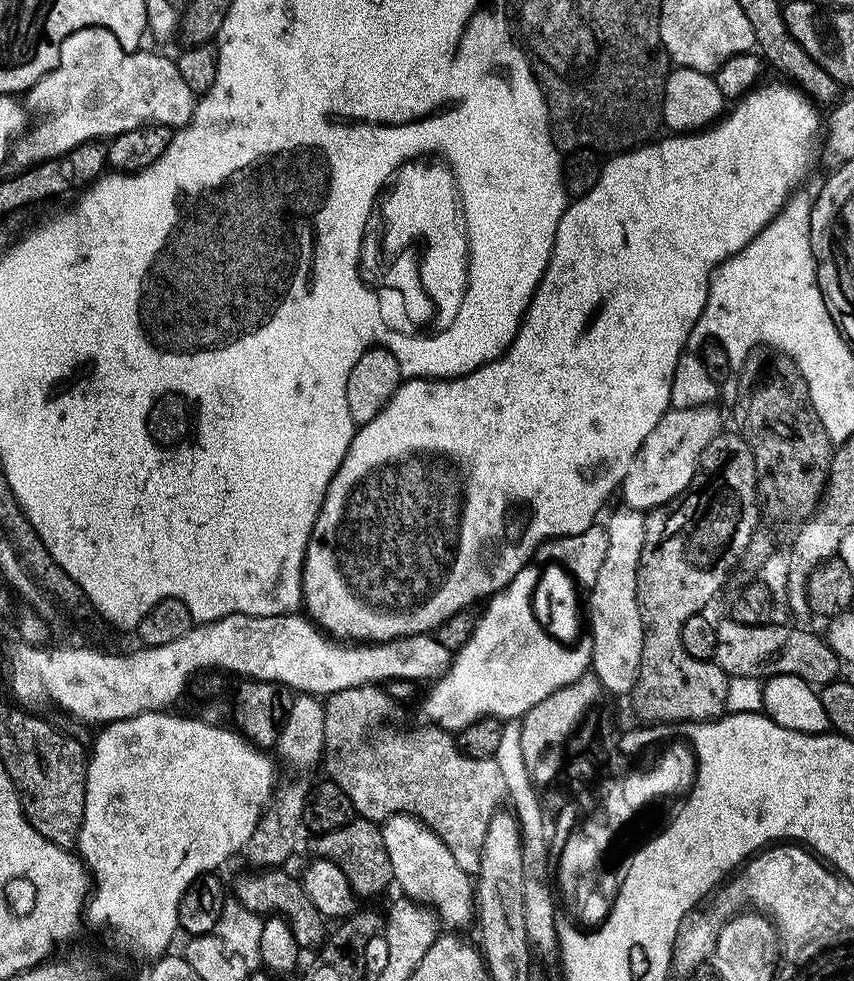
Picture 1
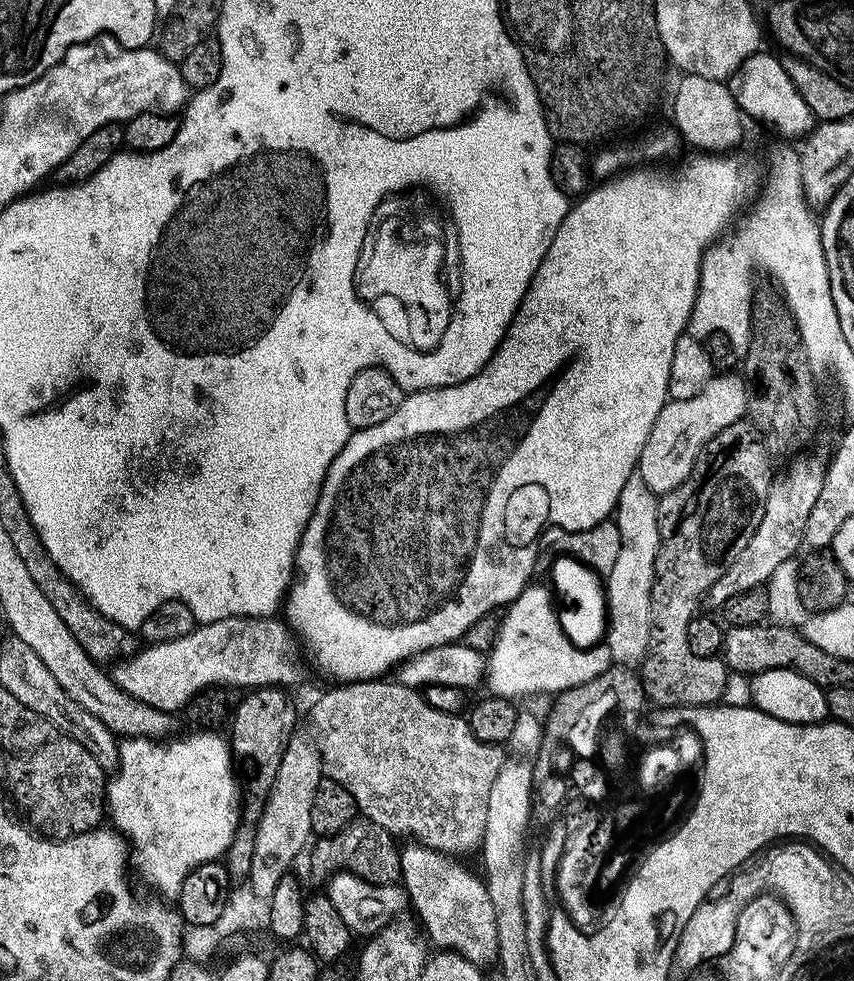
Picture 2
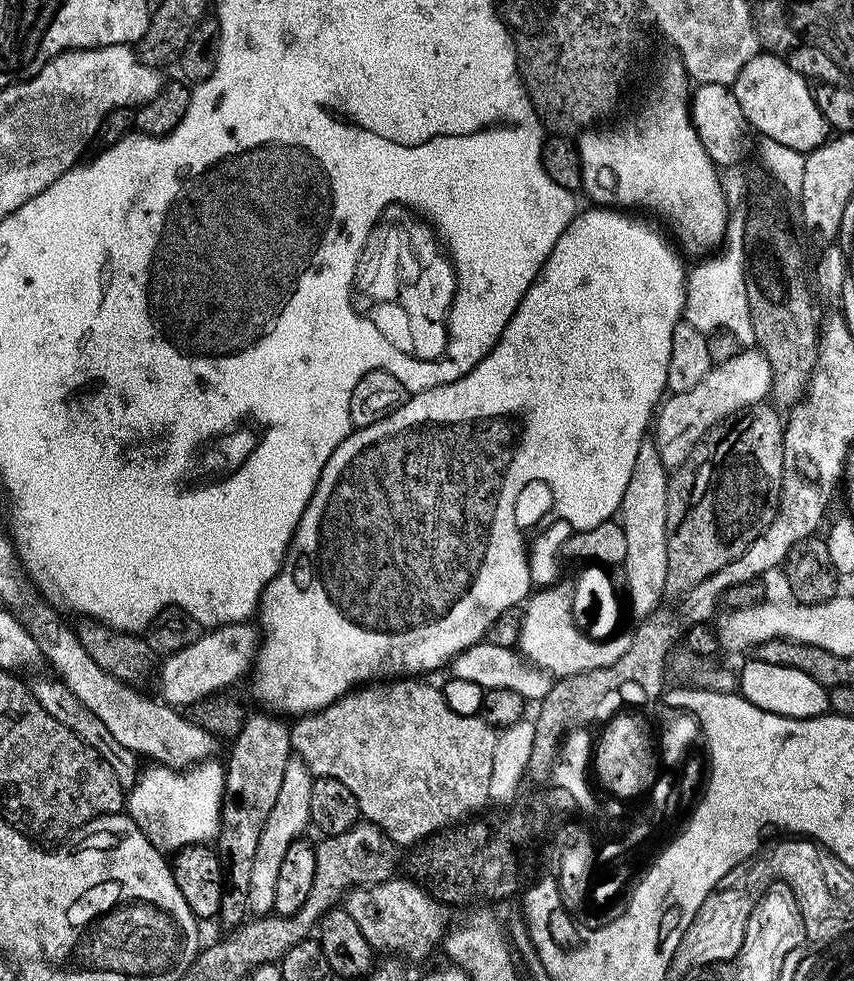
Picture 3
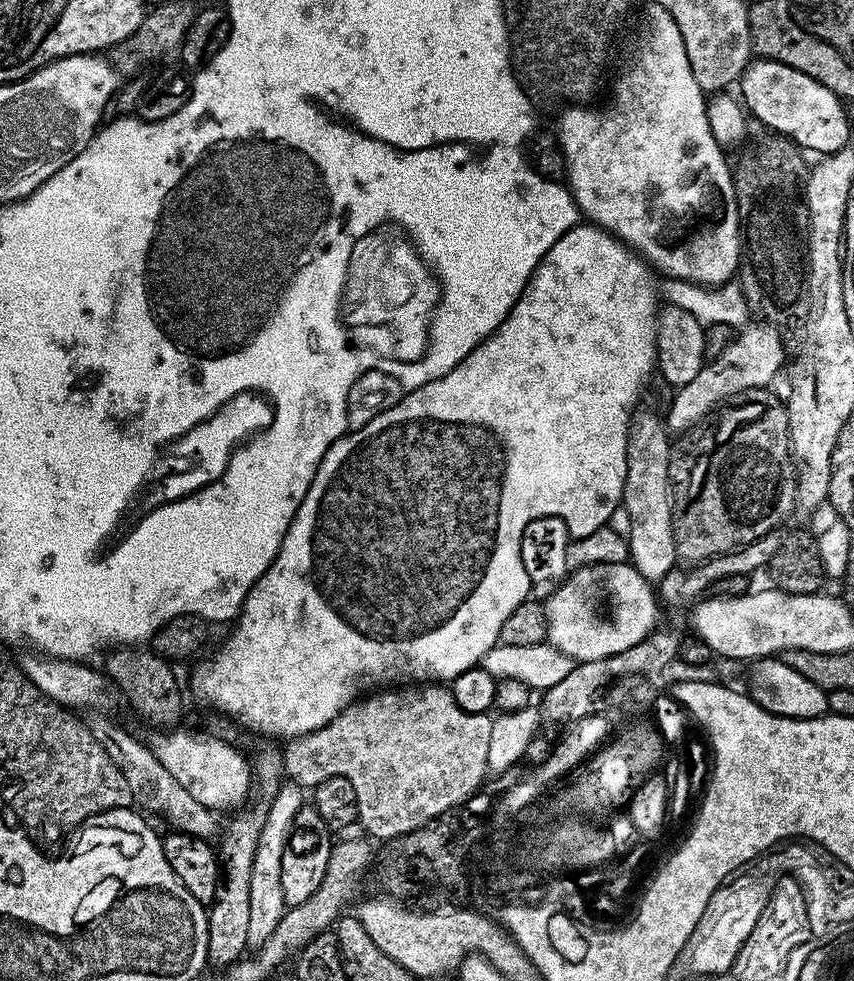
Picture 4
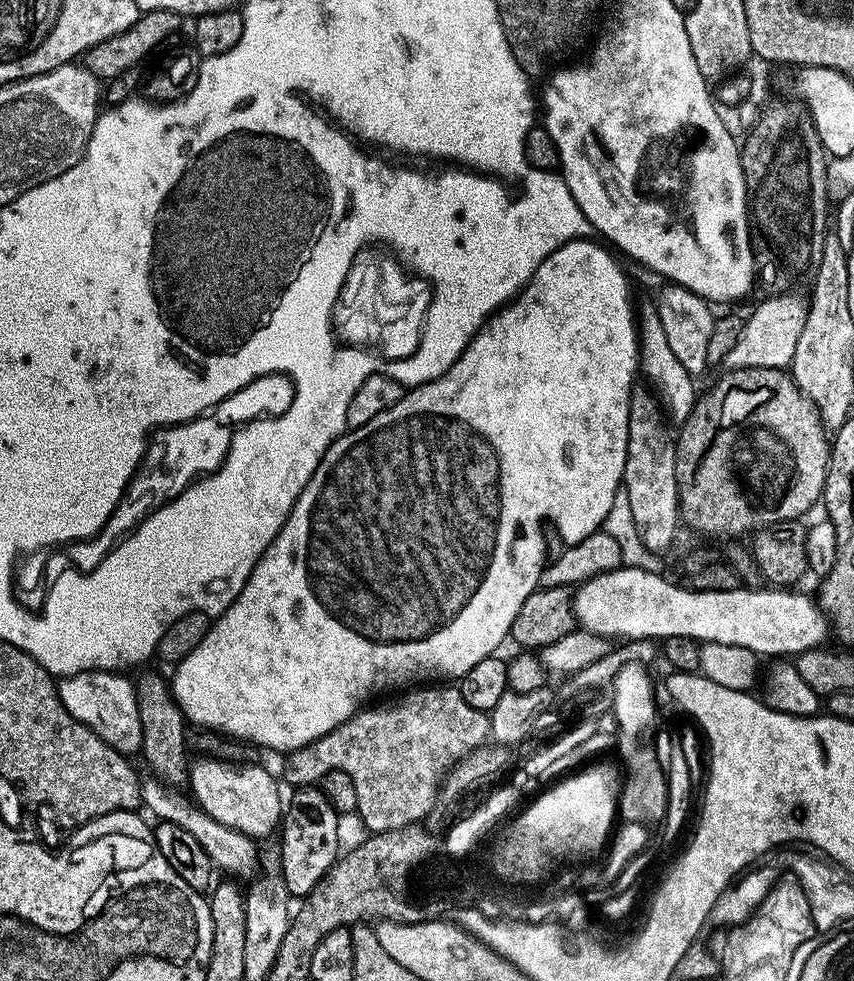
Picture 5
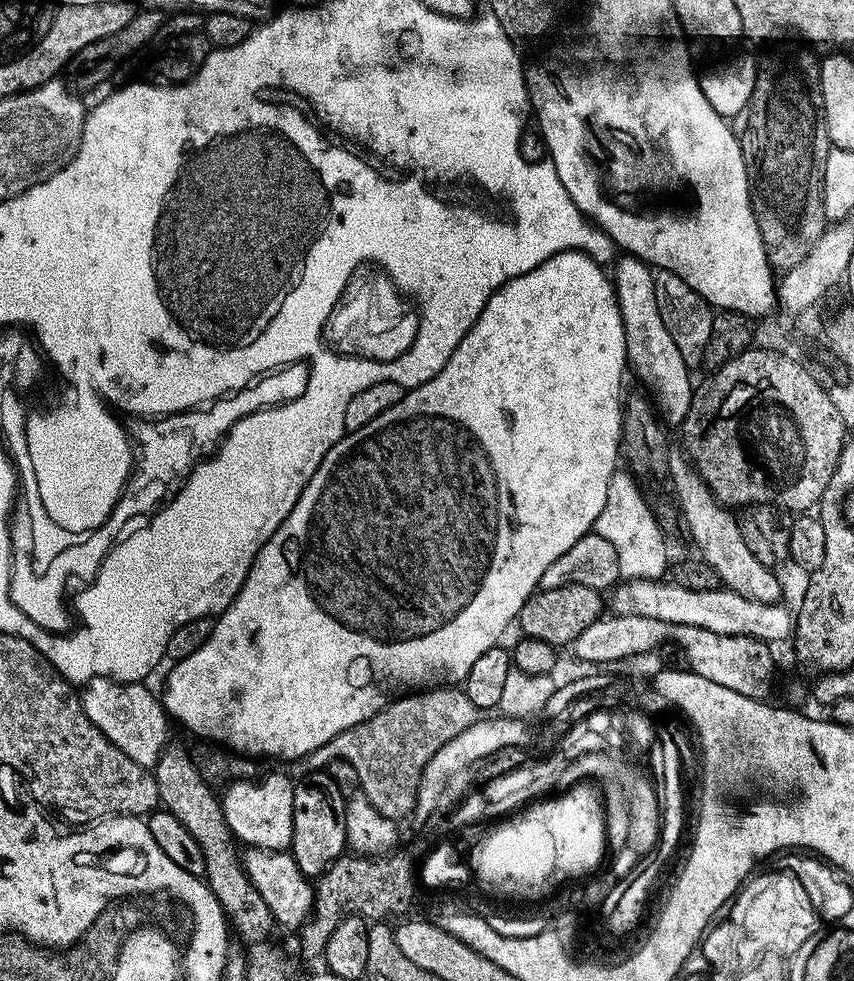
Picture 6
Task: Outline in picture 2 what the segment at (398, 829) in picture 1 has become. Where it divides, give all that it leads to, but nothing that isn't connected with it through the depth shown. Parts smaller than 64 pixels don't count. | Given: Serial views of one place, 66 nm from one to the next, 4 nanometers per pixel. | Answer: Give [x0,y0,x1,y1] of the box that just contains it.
[400,844,499,965]

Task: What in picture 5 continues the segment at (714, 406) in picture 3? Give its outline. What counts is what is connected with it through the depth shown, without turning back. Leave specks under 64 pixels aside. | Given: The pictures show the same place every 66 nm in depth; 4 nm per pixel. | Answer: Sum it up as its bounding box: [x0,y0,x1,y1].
[723,290,809,371]

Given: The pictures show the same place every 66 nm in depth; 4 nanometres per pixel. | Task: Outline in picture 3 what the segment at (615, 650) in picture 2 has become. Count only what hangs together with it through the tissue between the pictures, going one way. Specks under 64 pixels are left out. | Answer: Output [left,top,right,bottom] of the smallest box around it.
[618,442,668,618]

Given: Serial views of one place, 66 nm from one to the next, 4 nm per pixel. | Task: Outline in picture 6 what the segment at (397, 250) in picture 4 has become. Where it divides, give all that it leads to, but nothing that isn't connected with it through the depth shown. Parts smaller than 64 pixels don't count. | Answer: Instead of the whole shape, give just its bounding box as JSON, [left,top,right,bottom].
[324,266,420,360]

